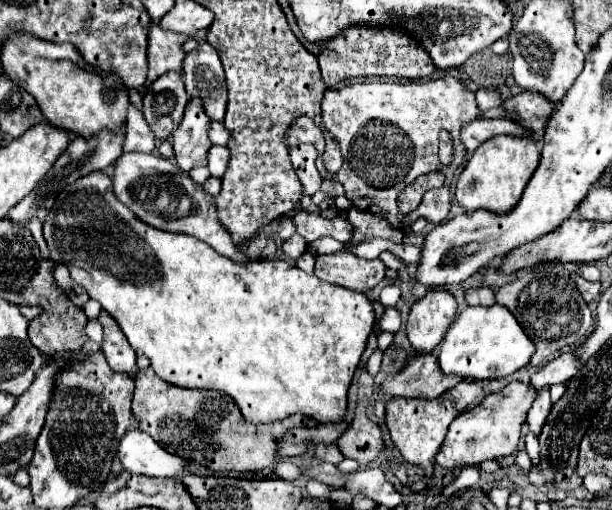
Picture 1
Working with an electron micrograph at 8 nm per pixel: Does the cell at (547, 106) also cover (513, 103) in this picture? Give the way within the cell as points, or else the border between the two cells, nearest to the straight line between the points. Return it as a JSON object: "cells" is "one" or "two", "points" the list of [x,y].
{"cells":"one","points":[[530,107]]}

